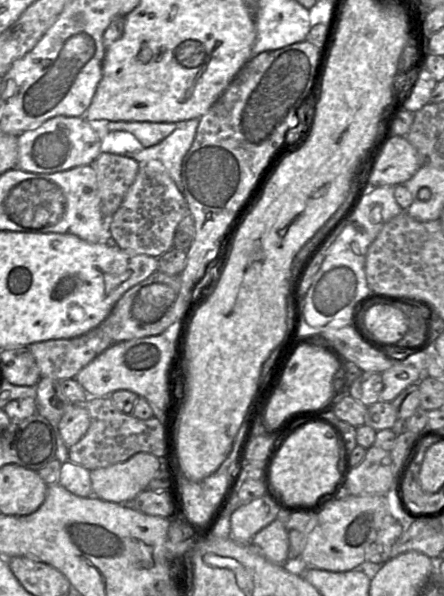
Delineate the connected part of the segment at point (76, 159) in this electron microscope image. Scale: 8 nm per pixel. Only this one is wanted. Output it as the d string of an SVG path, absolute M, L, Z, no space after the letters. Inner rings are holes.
M55 116L18 136L17 167L35 173L56 173L91 164L101 152L101 139L84 116Z

